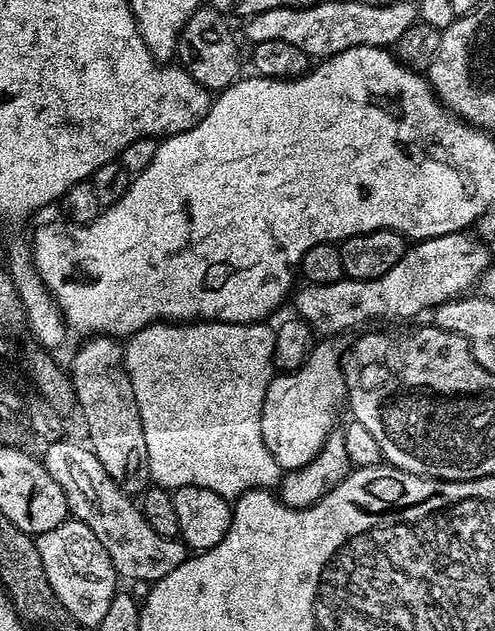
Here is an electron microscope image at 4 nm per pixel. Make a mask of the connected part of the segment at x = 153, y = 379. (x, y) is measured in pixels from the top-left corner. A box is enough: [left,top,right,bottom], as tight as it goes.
[124,320,282,500]

